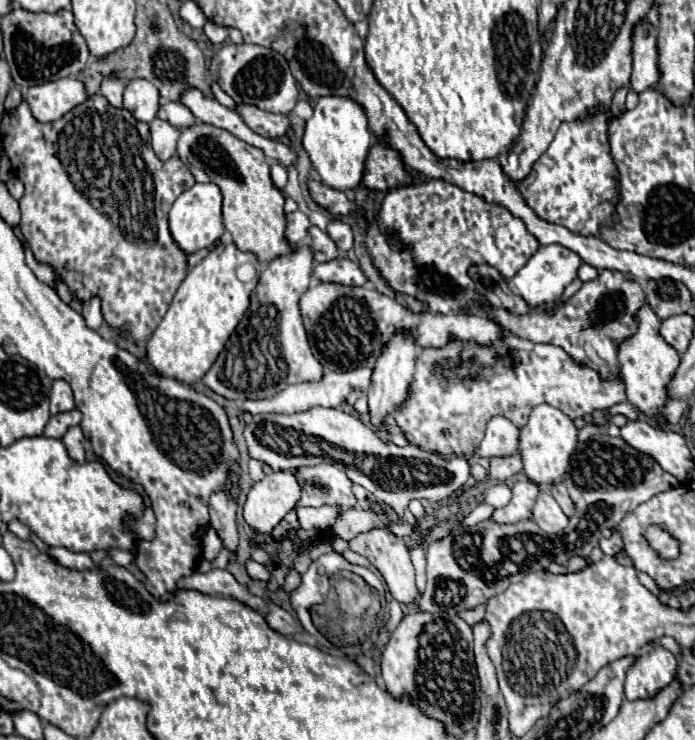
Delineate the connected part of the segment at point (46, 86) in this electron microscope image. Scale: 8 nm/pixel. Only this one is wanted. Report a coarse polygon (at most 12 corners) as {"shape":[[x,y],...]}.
{"shape":[[75,77],[27,91],[41,123],[57,121],[87,99]]}

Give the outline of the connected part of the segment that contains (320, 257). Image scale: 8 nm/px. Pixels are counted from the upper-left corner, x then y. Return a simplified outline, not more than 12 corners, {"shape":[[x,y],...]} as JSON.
{"shape":[[311,227],[317,263],[337,259],[337,245],[319,227]]}

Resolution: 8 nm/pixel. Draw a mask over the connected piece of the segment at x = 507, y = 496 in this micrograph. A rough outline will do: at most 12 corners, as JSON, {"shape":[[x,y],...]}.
{"shape":[[495,483],[483,491],[483,503],[505,507],[511,501],[511,487]]}

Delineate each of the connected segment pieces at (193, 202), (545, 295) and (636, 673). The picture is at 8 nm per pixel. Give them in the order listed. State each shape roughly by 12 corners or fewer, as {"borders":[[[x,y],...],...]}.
{"borders":[[[195,183],[169,211],[169,231],[187,255],[225,231],[219,187]],[[541,245],[507,285],[531,307],[553,305],[579,255]],[[661,645],[627,671],[625,697],[653,699],[675,679],[677,661]]]}

